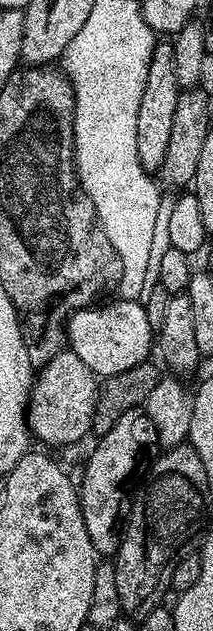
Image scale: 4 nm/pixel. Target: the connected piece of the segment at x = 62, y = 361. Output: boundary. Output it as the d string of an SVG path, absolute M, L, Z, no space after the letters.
M69 347L54 356L46 365L37 370L34 384L30 390L30 403L26 406L26 424L35 438L46 445L74 445L85 433L91 432L94 424L94 408L98 398L99 378Z

